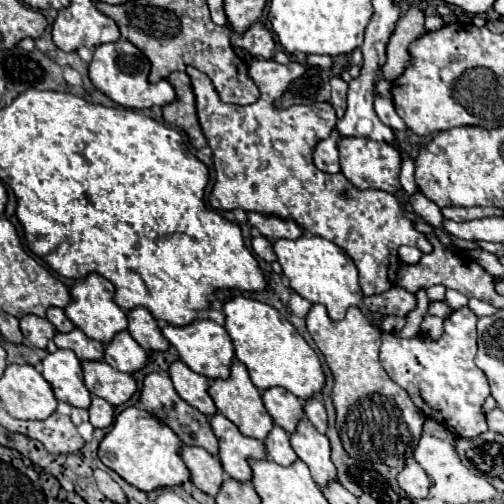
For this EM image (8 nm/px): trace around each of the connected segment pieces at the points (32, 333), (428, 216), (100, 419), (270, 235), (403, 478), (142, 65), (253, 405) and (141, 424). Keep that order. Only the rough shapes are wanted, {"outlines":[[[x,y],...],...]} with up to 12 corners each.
{"outlines":[[[34,314],[20,318],[24,340],[46,348],[56,328]],[[420,192],[410,196],[414,212],[442,228],[440,208]],[[92,396],[88,412],[94,428],[108,428],[114,408],[104,398]],[[258,212],[248,222],[270,242],[296,240],[302,228]],[[418,462],[398,474],[398,486],[412,498],[426,498],[430,480]],[[128,40],[96,46],[88,76],[124,108],[170,104],[148,58]],[[244,364],[212,380],[218,412],[244,436],[264,440],[274,420]],[[134,406],[116,416],[98,458],[144,492],[190,472],[180,438]]]}

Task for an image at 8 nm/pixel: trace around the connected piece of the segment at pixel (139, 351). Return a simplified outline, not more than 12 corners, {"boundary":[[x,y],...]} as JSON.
{"boundary":[[122,330],[104,344],[104,362],[132,374],[148,362],[144,348]]}

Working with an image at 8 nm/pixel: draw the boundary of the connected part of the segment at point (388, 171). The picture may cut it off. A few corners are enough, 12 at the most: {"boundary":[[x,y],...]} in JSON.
{"boundary":[[340,140],[342,174],[360,190],[398,192],[400,154]]}

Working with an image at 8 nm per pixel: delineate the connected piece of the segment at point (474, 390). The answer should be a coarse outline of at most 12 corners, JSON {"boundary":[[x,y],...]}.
{"boundary":[[464,306],[438,340],[382,332],[380,362],[454,436],[488,430]]}

